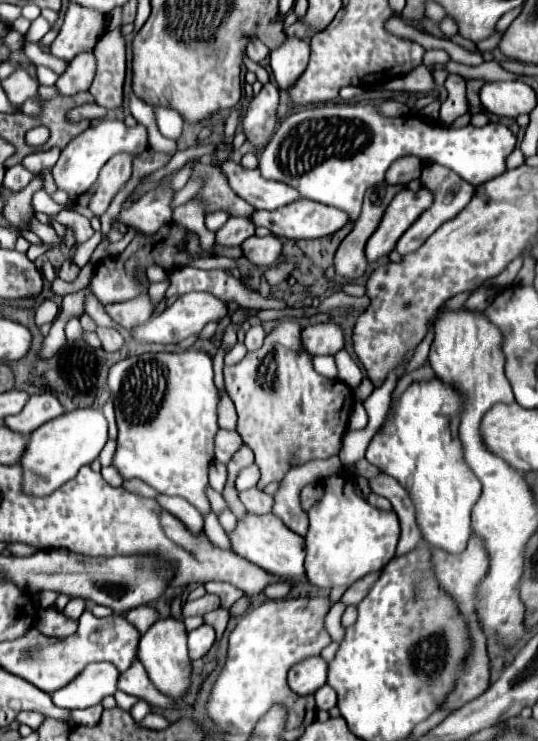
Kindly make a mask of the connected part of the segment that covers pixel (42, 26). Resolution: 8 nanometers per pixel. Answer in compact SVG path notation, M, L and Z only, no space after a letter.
M40 15L38 19L32 21L32 25L30 25L28 33L26 33L26 39L28 39L30 43L38 43L44 35L46 35L46 19Z

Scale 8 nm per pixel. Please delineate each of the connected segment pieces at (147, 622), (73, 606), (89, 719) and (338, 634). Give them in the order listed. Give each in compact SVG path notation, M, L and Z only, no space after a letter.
M140 605L140 607L132 609L132 611L126 615L126 619L128 619L140 633L144 633L144 631L146 631L148 627L152 627L154 621L158 619L158 611L156 611L152 605Z
M70 599L70 603L64 607L64 613L66 613L66 617L78 619L84 609L86 609L86 603L82 599Z
M94 705L90 709L84 709L84 711L74 711L70 713L72 719L76 719L76 723L82 723L82 725L94 725L98 721L98 713L102 713L102 705Z
M338 601L338 603L330 609L330 613L328 613L328 617L326 617L326 629L328 629L330 637L332 637L336 643L340 643L342 637L344 637L344 627L342 627L340 619L342 619L342 613L344 613L346 607L348 607L346 603L340 603L340 601Z

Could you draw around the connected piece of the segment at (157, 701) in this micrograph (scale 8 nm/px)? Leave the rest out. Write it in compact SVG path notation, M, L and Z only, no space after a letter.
M138 657L134 659L132 667L120 675L118 689L124 691L124 693L130 693L130 695L136 695L136 697L144 699L146 703L156 705L156 707L162 707L162 709L176 709L178 707L178 705L172 705L162 693L158 693L150 685L150 679L148 679L142 663L138 661Z

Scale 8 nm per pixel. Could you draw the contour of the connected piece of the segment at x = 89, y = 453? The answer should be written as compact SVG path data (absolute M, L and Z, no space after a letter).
M76 409L40 425L32 431L20 457L18 465L22 467L22 487L34 497L46 497L56 491L60 485L76 477L82 465L90 465L102 451L108 441L108 421L100 409Z

